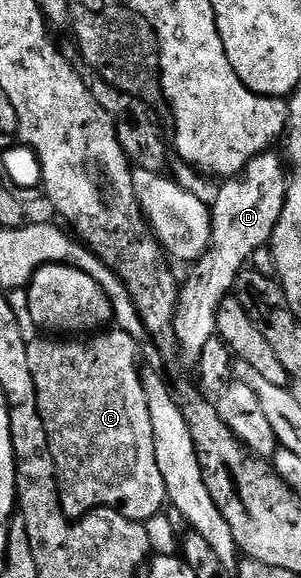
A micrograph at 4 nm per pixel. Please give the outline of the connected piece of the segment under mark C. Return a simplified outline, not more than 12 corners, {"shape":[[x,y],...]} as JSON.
{"shape":[[29,342],[65,517],[165,510],[142,347]]}

